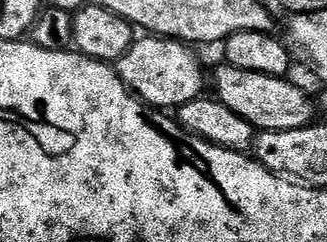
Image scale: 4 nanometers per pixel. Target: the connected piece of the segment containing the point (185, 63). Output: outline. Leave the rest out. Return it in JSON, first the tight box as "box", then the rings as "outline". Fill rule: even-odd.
{"box":[116,34,203,110],"outline":[[[146,34],[135,39],[133,46],[118,59],[116,71],[143,105],[154,110],[177,110],[203,95],[202,68],[190,52],[181,40]]]}

